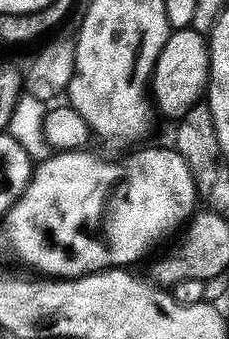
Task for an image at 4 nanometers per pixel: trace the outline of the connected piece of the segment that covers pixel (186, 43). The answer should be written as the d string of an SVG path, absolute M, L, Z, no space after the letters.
M190 27L168 32L167 42L165 47L161 47L161 55L155 64L155 72L151 75L149 86L158 112L160 109L165 116L172 119L190 113L194 105L200 104L210 75L211 50L208 38Z

